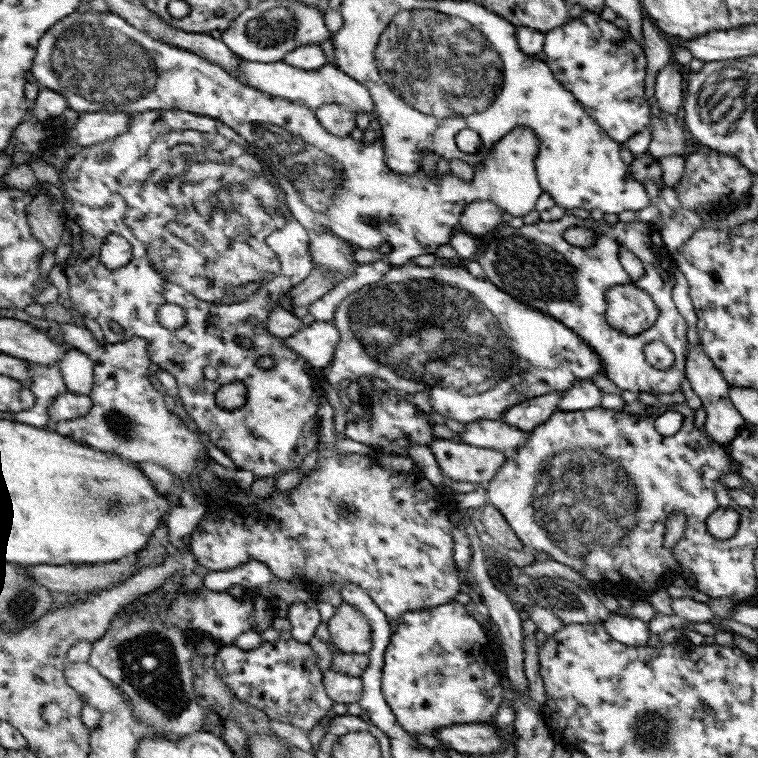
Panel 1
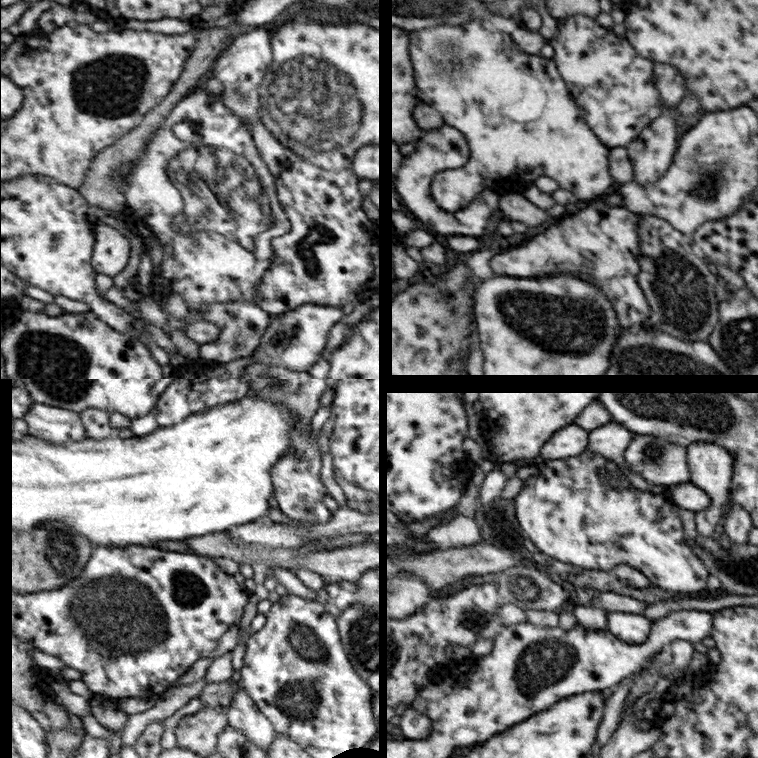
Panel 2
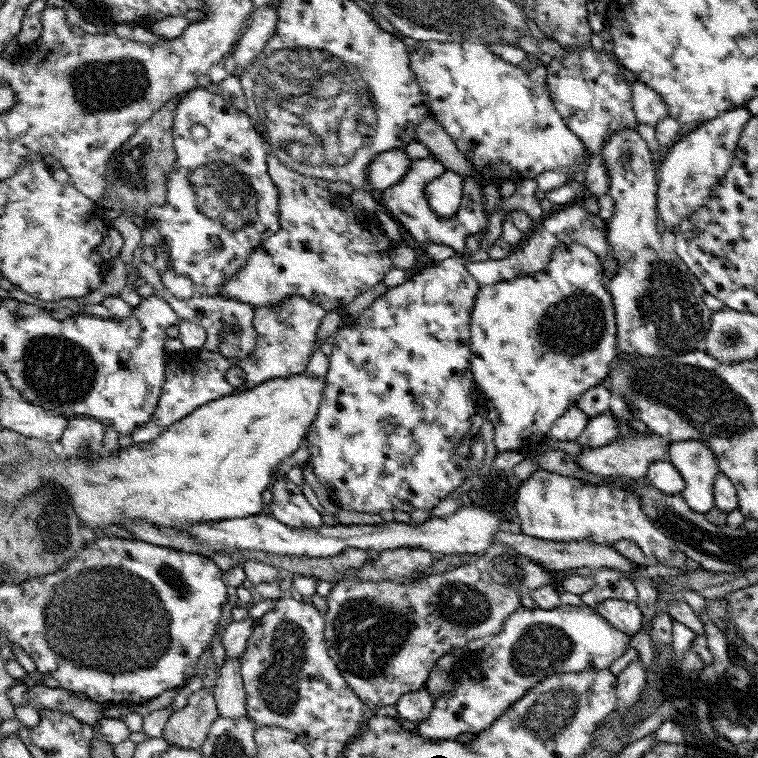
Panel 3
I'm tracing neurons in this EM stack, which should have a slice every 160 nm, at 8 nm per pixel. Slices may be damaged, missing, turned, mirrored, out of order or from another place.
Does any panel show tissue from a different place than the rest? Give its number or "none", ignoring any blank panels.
none

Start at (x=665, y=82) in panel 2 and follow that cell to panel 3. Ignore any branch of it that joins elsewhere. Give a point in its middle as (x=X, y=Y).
(x=649, y=108)

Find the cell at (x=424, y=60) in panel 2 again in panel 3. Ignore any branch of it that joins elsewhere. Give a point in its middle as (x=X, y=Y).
(x=503, y=120)

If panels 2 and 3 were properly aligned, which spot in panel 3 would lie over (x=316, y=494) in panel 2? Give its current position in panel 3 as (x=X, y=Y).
(x=305, y=494)

